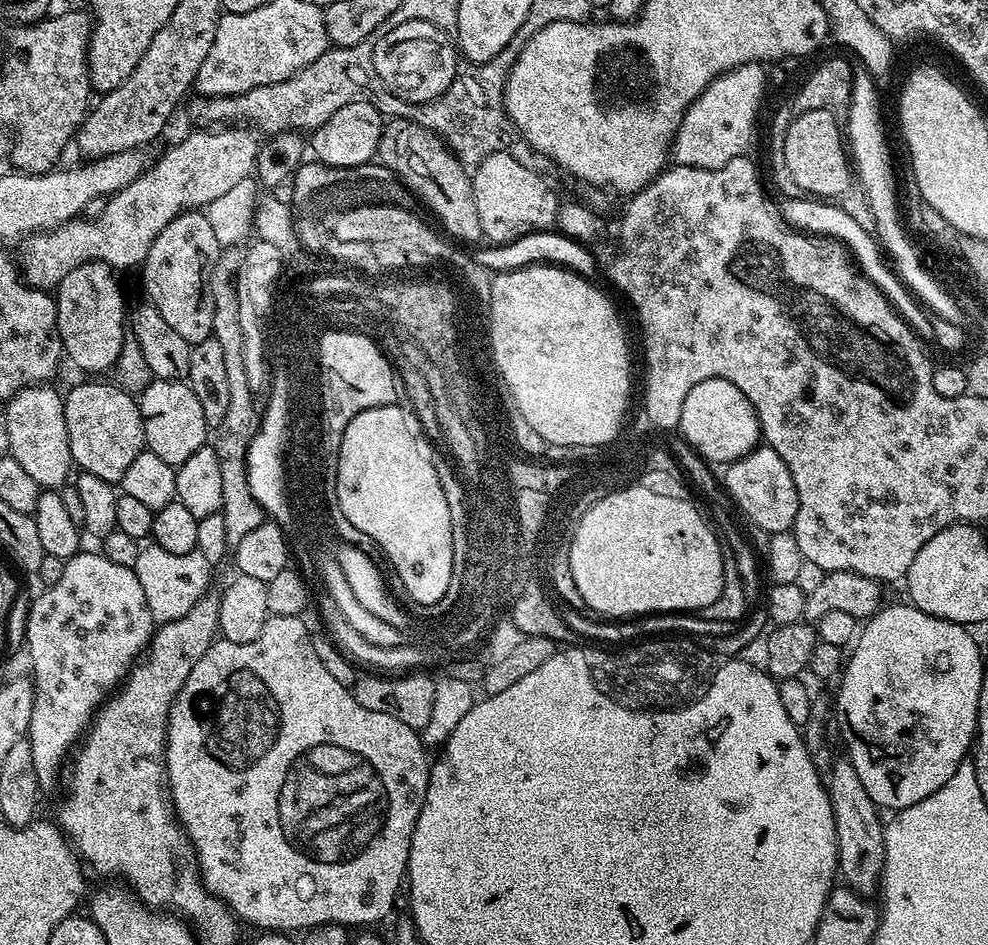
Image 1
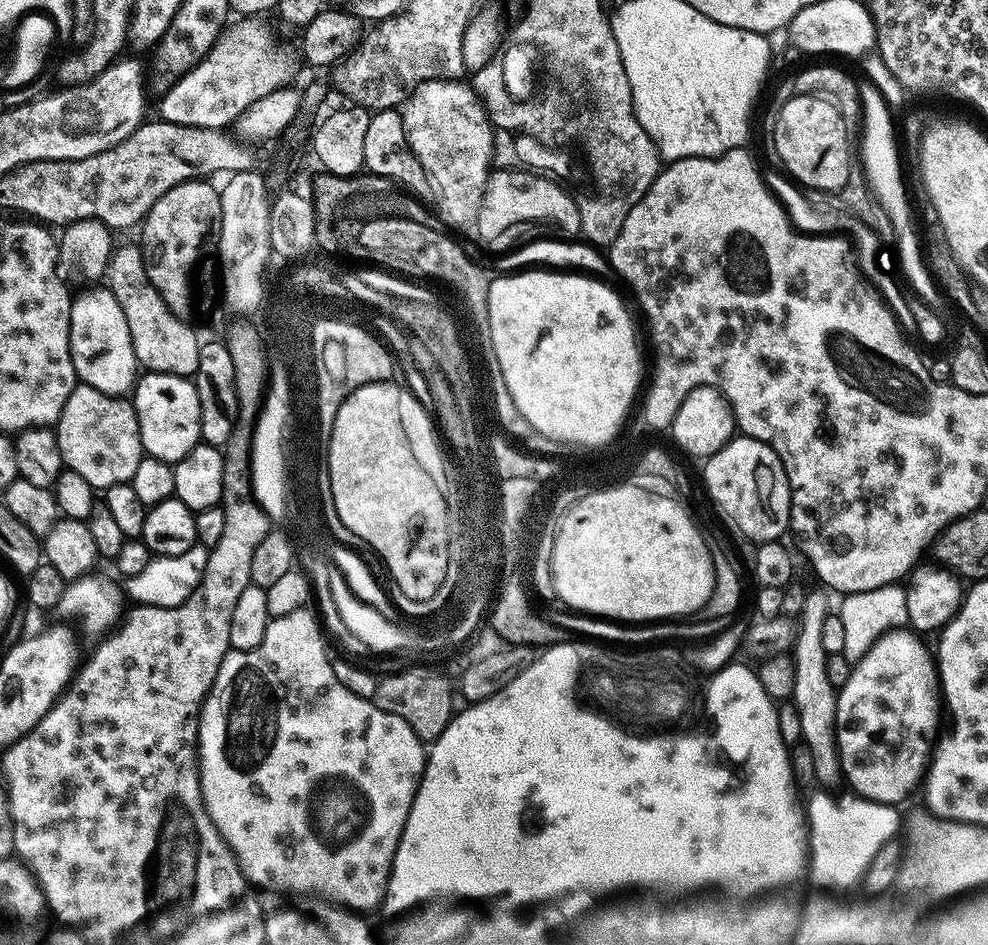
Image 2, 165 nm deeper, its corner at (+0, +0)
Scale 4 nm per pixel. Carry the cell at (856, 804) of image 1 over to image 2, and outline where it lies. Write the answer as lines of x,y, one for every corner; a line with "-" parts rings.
809,591
804,597
804,605
798,617
796,643
794,645
794,694
791,703
796,705
798,718
802,721
803,743
810,748
814,758
814,774
824,786
832,786
841,779
840,751
836,749
836,698
838,689
830,684
826,674
828,651
822,646
822,622
830,614
829,593

